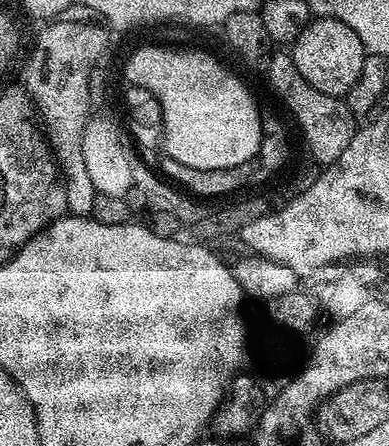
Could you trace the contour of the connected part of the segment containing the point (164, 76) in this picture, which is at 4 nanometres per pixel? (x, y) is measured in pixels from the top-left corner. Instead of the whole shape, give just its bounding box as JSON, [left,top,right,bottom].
[124,44,261,169]

